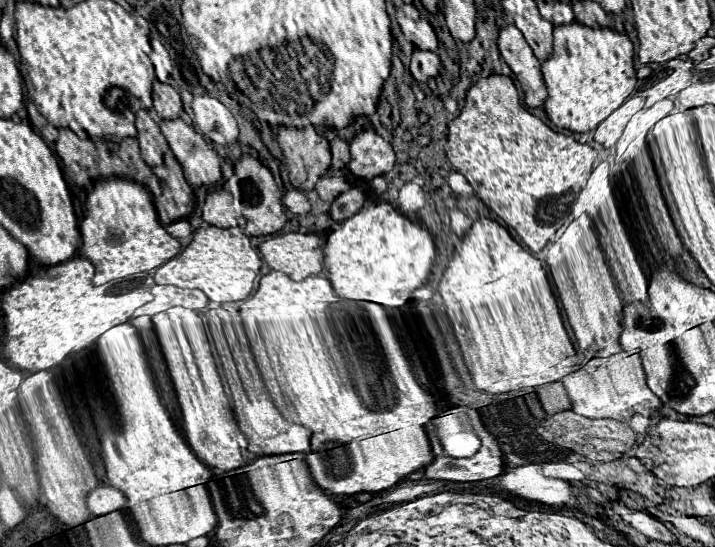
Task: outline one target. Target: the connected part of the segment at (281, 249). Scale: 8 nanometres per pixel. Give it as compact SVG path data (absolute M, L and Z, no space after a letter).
M300 232L268 234L258 248L264 262L292 280L304 280L322 272L324 238Z

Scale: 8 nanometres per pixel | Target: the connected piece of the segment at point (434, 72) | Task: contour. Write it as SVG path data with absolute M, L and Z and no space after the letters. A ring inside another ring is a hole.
M414 50L412 52L412 62L410 62L410 72L416 78L416 82L426 82L428 78L438 76L442 62L438 54L428 52L428 50Z

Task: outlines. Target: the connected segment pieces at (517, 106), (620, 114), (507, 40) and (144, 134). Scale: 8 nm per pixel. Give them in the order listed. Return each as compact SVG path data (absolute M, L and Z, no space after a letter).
M488 76L468 90L462 112L448 124L446 156L452 168L470 182L482 202L510 228L514 228L514 232L532 252L540 252L564 224L564 218L570 214L576 196L586 186L596 160L596 150L588 144L576 142L568 134L554 132L540 118L522 108L516 86L508 76Z
M630 96L618 110L614 110L596 130L594 130L594 140L600 142L604 148L612 148L618 138L622 136L624 126L628 124L628 120L632 118L632 114L636 114L638 110L644 108L644 98L638 96Z
M506 26L504 30L500 30L498 50L522 86L526 106L544 106L546 84L540 72L540 62L532 54L530 46L526 44L522 32L516 26Z
M146 110L136 112L136 128L138 128L138 142L144 162L154 168L162 164L162 156L168 150L168 142L162 136L158 124L150 118Z

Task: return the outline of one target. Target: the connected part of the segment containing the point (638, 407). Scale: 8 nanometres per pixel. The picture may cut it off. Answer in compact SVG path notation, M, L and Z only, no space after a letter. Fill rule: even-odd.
M638 354L624 358L592 358L580 370L562 378L566 392L572 400L572 410L586 418L612 418L630 422L634 414L650 416L662 406L662 402L646 386L646 374Z

